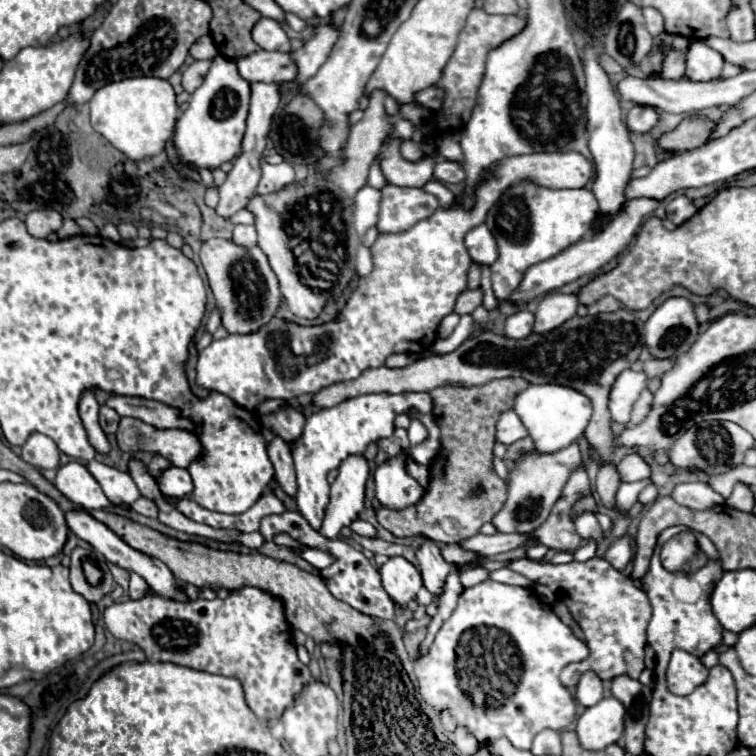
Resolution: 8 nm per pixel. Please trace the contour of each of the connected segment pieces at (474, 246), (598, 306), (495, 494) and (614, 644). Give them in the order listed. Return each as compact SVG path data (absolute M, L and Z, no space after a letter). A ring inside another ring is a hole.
M486 224L470 230L466 236L466 244L468 244L468 252L470 252L472 260L478 264L490 266L498 258L496 240Z
M606 296L606 298L602 298L600 302L594 302L594 304L588 308L588 314L596 316L596 314L600 314L600 312L614 312L616 308L620 308L620 304L618 304L612 296Z
M502 378L472 388L434 388L430 396L434 400L434 418L442 432L442 450L432 462L430 486L420 504L408 506L406 510L380 508L376 512L378 522L394 532L394 536L428 536L442 544L476 536L482 524L490 522L508 498L506 482L500 480L492 468L494 428L500 414L514 406L516 394L526 386L524 378ZM450 522L458 526L450 526Z
M518 558L510 560L506 566L536 584L544 584L550 590L556 590L558 600L568 606L586 636L586 644L590 648L588 658L584 662L568 664L560 674L560 682L566 688L572 690L586 670L594 670L602 680L612 680L622 674L630 678L640 676L640 672L644 670L646 626L652 618L652 608L648 596L644 594L644 590L634 586L632 578L624 576L604 558L590 558L586 562L570 562L560 566L550 562L536 562L530 558Z

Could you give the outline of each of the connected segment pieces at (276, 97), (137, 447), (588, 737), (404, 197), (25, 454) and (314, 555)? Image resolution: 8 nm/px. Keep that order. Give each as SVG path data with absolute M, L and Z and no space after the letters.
M254 82L252 86L252 100L250 100L250 112L246 120L246 132L242 140L242 152L236 156L232 170L226 176L226 182L220 186L220 202L216 206L216 214L222 218L230 218L234 212L242 210L246 202L256 194L256 186L260 180L260 158L266 148L266 138L268 138L268 126L272 122L272 114L278 108L282 96L280 96L280 84L262 84Z
M136 418L120 420L120 430L116 430L116 442L122 452L130 452L130 454L140 452L140 450L154 452L154 454L168 458L174 466L180 466L180 468L188 468L188 464L192 460L200 458L200 454L202 454L202 446L192 432L188 432L188 430L156 430L156 426L148 426L146 422L140 422Z
M614 696L602 698L598 704L586 708L576 722L576 734L578 734L580 744L592 752L604 750L606 746L614 744L622 736L622 732L624 732L624 706Z
M386 184L380 200L380 216L378 216L378 232L380 234L396 234L412 228L416 222L432 216L438 210L438 198L424 192L422 188L400 188L394 184Z
M34 432L22 446L22 460L38 466L40 470L56 468L60 464L60 450L56 448L54 440L40 432Z
M300 550L298 554L318 570L332 564L332 554L324 554L324 550Z

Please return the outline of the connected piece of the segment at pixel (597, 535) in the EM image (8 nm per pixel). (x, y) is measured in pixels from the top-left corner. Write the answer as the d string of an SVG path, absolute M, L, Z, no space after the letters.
M584 512L584 514L576 516L574 524L576 524L576 532L584 540L600 540L602 538L602 528L600 528L600 524L592 512Z

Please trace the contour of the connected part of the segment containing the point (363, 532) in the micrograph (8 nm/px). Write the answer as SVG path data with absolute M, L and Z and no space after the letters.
M360 518L354 520L354 522L350 524L350 528L352 528L352 532L356 532L356 534L360 534L360 536L370 536L370 538L376 536L374 526L368 524L368 522L364 522L364 520L360 520Z

